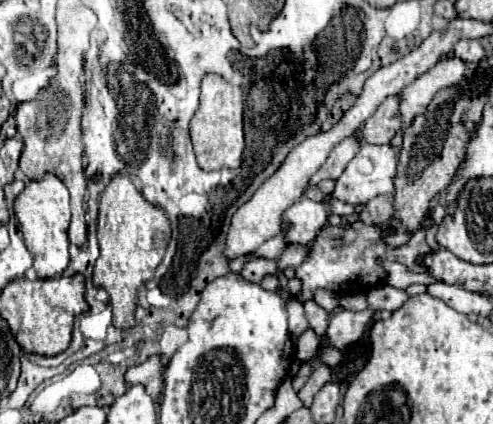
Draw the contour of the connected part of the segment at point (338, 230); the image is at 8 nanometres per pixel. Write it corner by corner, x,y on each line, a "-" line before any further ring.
426,216
422,226
416,232
412,232
410,240
398,248
390,248
380,240
386,232
392,230
390,224
364,224
364,222
356,220
354,224
348,224
348,226
324,226
318,232
316,240
312,242
310,258
304,260
296,268
296,278
302,280
302,292
300,292
298,300
300,302
310,300
318,288
326,288
336,294
354,292
358,288
360,288
360,292
368,292
374,286
386,282
388,274
382,266
382,262
386,262
386,260
400,262
412,272
426,272
428,268
420,262
420,258
426,256
428,252
432,252
432,248
424,242
424,234
432,224
434,224
432,218

